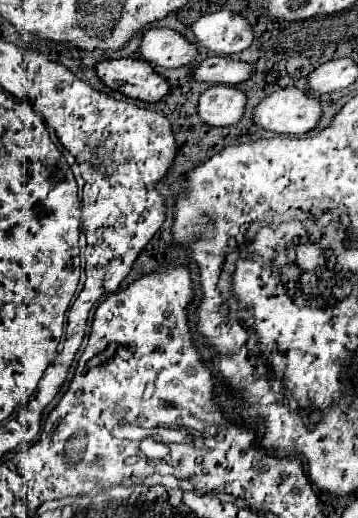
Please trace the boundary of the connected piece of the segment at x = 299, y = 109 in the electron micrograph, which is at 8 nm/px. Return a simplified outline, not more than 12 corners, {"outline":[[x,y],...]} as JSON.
{"outline":[[295,88],[269,94],[255,126],[293,136],[315,128],[319,102]]}

